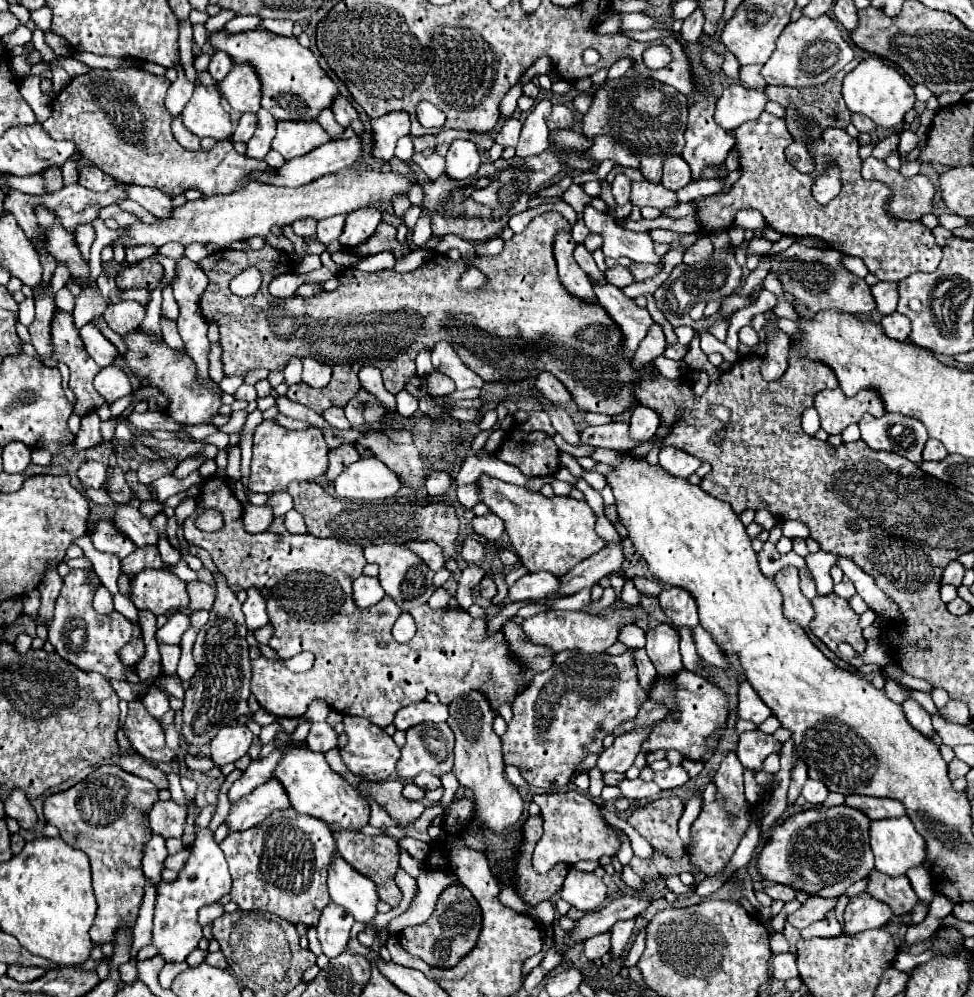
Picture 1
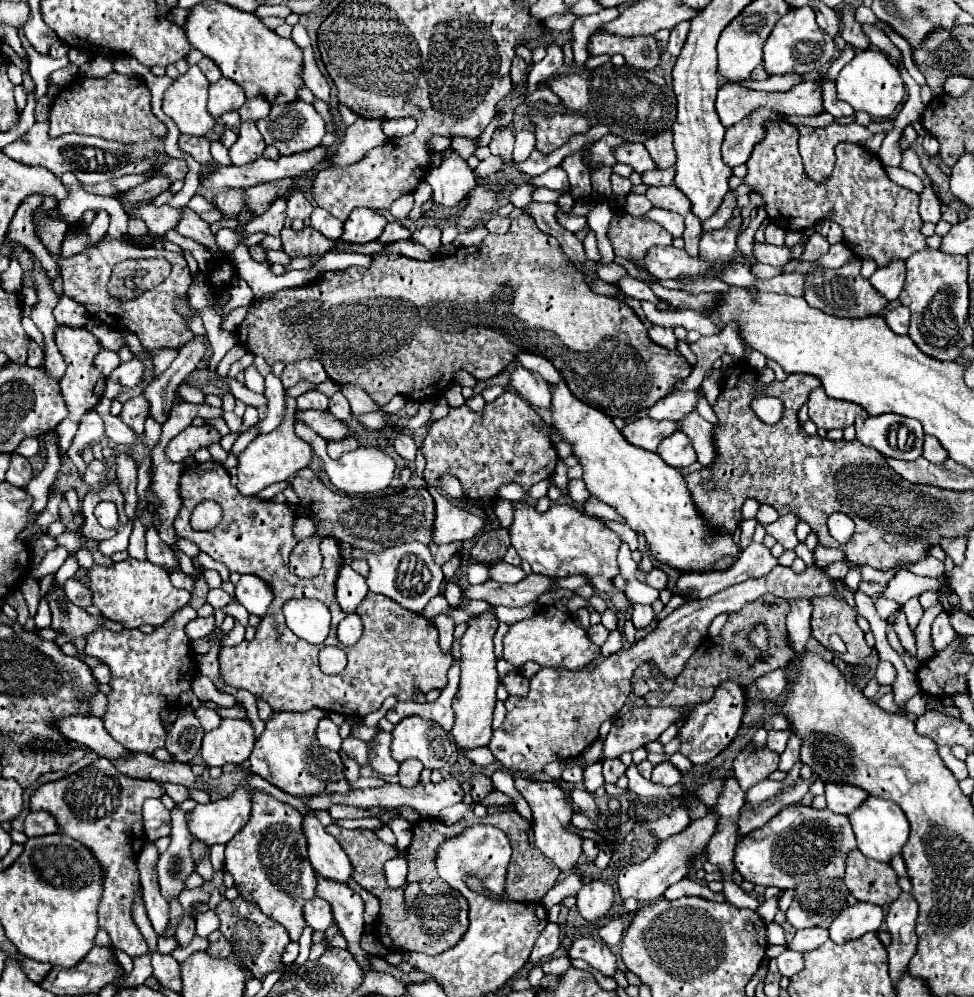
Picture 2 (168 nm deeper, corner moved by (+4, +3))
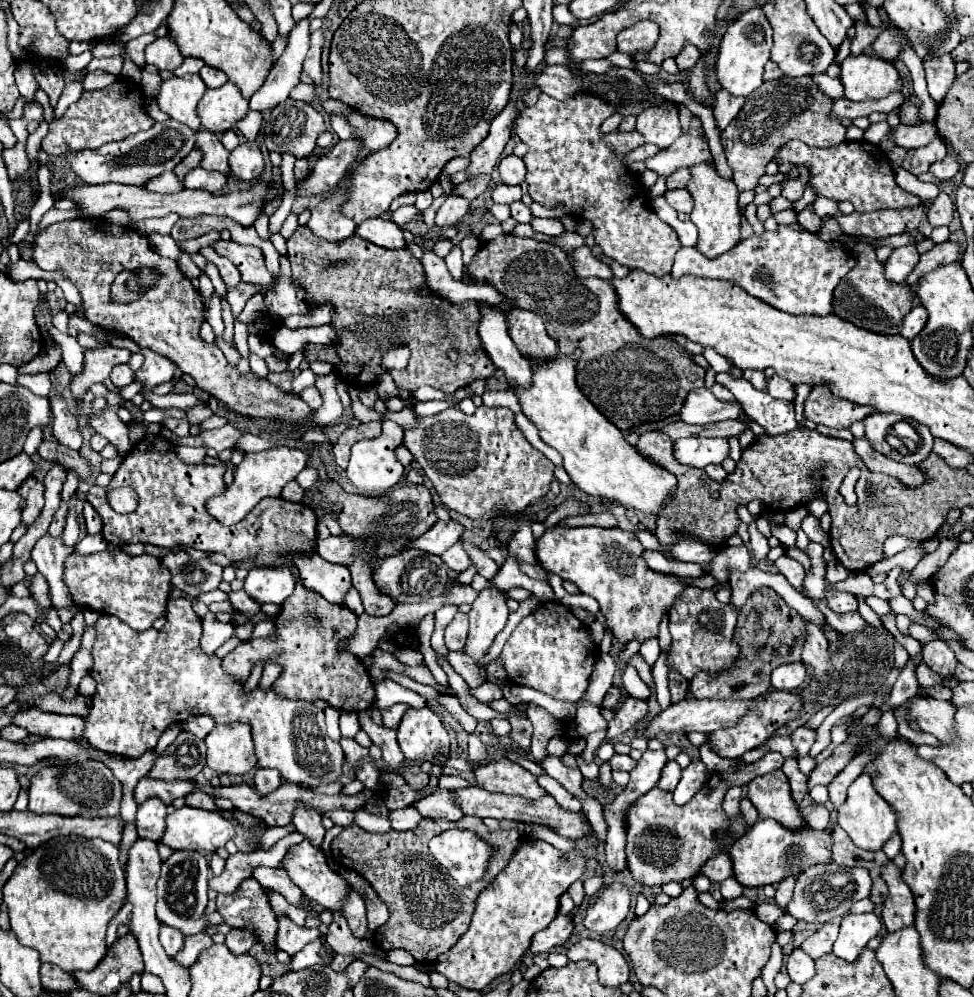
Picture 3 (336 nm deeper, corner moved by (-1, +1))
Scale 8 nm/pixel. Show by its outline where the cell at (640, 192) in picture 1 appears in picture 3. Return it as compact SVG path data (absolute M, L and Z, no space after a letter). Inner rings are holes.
M666 190L664 198L666 198L666 202L668 202L676 212L686 212L686 214L690 214L692 208L694 208L694 200L692 200L692 196L688 194L688 190Z

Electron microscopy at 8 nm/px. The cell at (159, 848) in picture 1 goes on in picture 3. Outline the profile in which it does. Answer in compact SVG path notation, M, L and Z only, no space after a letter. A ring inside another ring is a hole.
M160 924L160 944L164 946L166 954L174 958L178 954L178 950L182 948L182 944L184 944L184 936L180 934L180 930Z

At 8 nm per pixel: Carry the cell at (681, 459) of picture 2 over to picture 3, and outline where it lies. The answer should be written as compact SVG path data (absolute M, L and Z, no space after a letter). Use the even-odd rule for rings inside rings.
M680 438L674 442L674 458L692 468L706 468L728 458L728 442L724 438Z

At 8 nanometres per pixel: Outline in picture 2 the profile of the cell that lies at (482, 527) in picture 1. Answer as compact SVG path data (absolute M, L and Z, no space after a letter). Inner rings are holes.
M429 486L427 490L435 502L435 520L431 532L433 544L449 544L455 540L465 542L483 532L485 526L483 518L459 510L445 496L441 496L441 492L437 492L435 486Z

